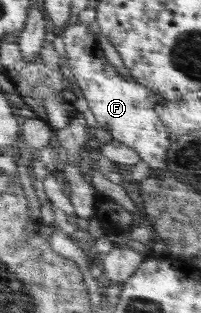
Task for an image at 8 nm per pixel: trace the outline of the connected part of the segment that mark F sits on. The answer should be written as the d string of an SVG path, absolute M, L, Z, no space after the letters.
M78 21L66 27L60 34L72 68L72 76L88 102L98 126L107 130L117 141L136 150L141 160L147 162L152 170L160 169L163 175L169 175L165 156L168 147L174 142L174 134L169 133L168 127L154 112L154 106L162 96L142 84L124 80L104 58L102 48L90 31L88 26Z

